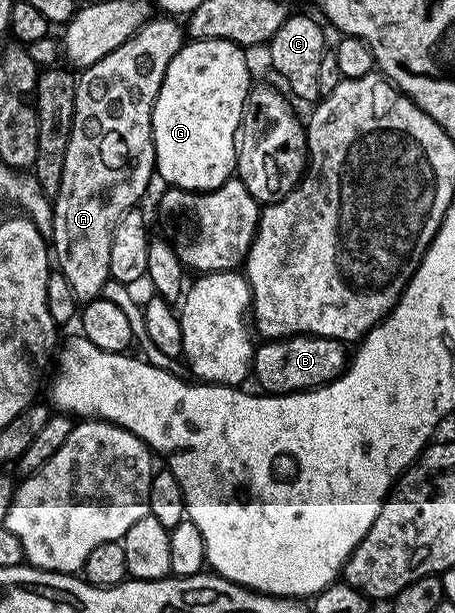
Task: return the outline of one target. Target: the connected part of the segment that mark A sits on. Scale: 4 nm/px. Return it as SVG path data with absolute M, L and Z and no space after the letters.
M146 19L145 25L131 38L123 42L111 54L99 58L90 68L77 76L75 90L75 114L71 126L71 138L63 158L63 182L59 182L59 194L52 201L53 235L51 252L55 257L56 271L71 282L71 290L79 302L98 299L110 280L111 234L115 222L149 188L149 179L154 179L157 155L153 149L153 107L161 89L163 78L171 58L186 43L187 32L176 19Z

